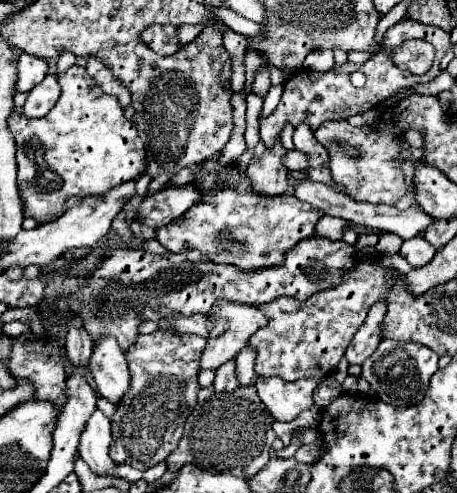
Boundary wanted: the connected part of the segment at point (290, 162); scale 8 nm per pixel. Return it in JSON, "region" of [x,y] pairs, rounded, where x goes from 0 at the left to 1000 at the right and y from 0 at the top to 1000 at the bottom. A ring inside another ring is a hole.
{"region":[[[652,304],[630,308],[626,320],[621,320],[621,329],[626,329],[626,341],[630,341],[630,345],[674,341],[674,320],[670,320],[670,312],[661,312],[661,308],[652,308]]]}

